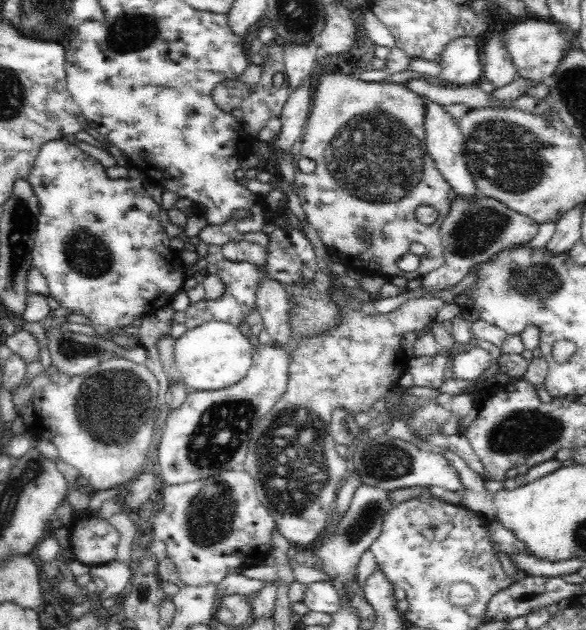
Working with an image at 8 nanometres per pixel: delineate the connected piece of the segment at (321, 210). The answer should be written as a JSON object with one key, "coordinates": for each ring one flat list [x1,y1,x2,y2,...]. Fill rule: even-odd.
{"coordinates":[[322,74,318,79,312,92,308,120,300,138,302,148,292,156,295,163,293,171,299,190,297,195,306,218,341,269,352,269,362,276,376,273,392,278,402,275,410,280,421,278,445,263,440,231,452,201,457,196,427,153,425,138,425,102,406,85,389,83,388,80,366,82,359,77,344,74],[300,158,314,160,315,170,302,173,296,164],[324,189,336,194,336,199,331,204,325,204,320,199,320,193],[430,206,434,206,439,215,433,224,424,225,425,221,419,219,418,213],[360,231,368,233,370,240,363,242,357,236],[412,242,424,244,426,252,421,256,415,272,405,273,396,262,409,251]]}

